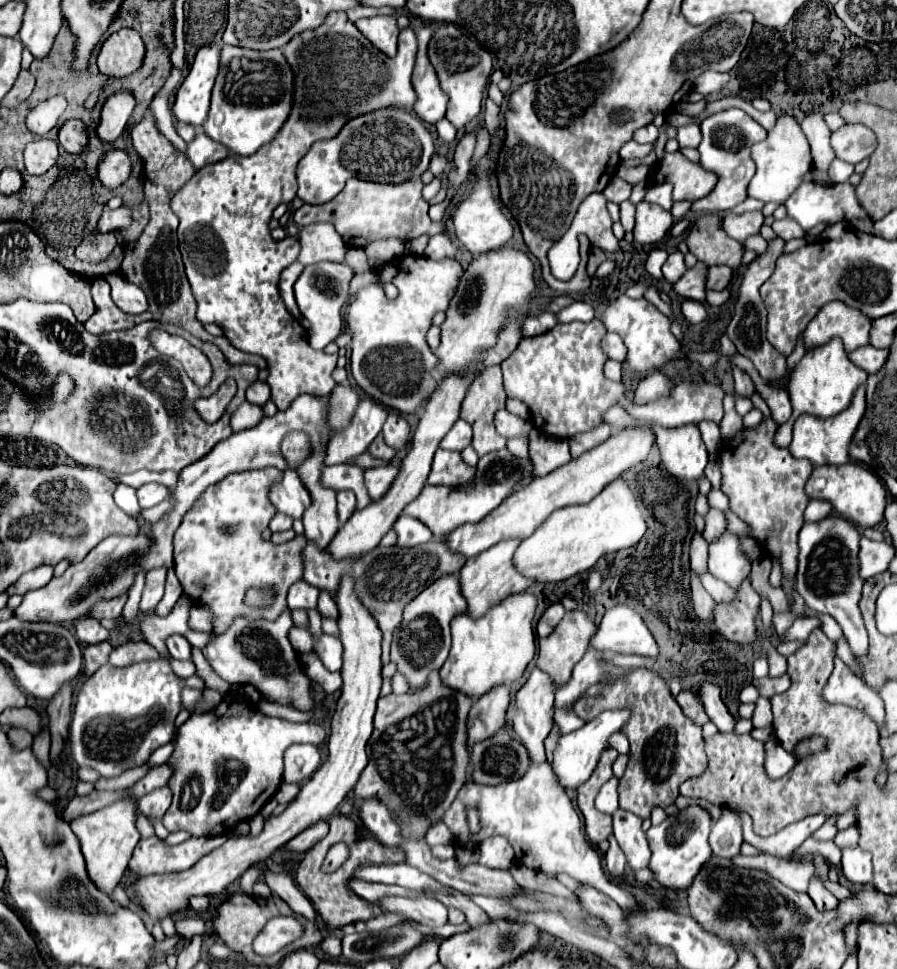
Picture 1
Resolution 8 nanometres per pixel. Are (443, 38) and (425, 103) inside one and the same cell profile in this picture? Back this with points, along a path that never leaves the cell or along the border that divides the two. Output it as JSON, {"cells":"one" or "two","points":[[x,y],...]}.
{"cells":"two","points":[[434,27],[435,33],[428,45],[428,57],[436,70],[442,91],[448,96],[445,116]]}

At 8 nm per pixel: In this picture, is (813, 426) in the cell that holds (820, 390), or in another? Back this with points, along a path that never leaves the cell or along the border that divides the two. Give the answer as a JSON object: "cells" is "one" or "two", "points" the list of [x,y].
{"cells":"two","points":[[791,443],[792,427],[796,417],[810,414],[811,416],[825,419],[838,416],[838,413],[845,409]]}

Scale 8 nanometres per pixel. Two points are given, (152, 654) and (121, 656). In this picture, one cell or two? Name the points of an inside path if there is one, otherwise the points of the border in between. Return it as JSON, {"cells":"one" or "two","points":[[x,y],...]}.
{"cells":"one","points":[[144,649]]}

